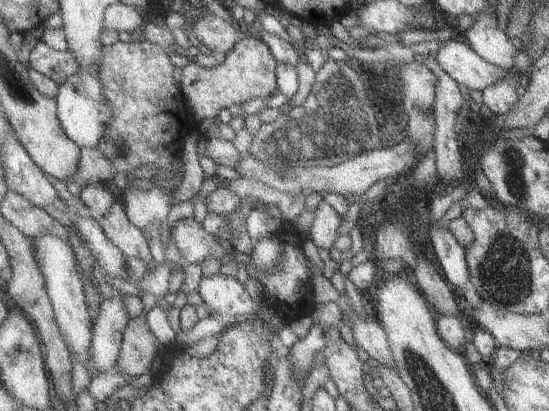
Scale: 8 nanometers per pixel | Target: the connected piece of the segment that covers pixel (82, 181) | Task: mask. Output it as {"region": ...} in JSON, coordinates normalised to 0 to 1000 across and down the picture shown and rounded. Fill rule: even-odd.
{"region":[[[151,360],[148,375],[148,406],[140,426],[122,436],[120,450],[137,479],[148,479],[151,460],[158,450],[177,450],[177,445],[195,445],[217,421],[209,411],[209,397],[195,387],[184,360]]]}

